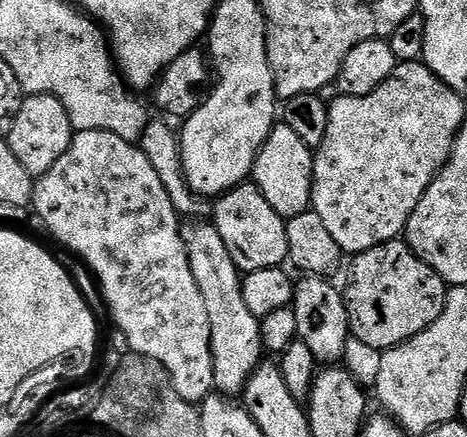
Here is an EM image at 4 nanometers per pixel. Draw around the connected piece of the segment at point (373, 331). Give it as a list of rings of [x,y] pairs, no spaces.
[[[405,240],[386,241],[383,245],[377,245],[363,253],[355,253],[351,261],[354,262],[351,263],[350,270],[349,265],[345,270],[347,273],[344,296],[350,331],[356,339],[368,343],[370,347],[385,351],[402,345],[408,339],[412,339],[412,335],[420,335],[420,331],[424,331],[432,323],[436,323],[436,319],[440,319],[448,286],[440,274],[432,271],[428,263],[424,263],[406,246]]]

